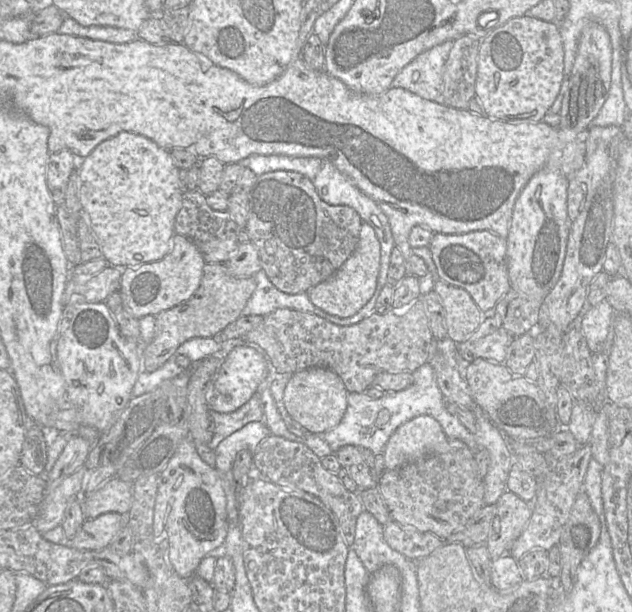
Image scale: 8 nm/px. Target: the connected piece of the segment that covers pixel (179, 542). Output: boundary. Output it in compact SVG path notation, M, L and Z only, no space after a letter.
M190 436L180 442L160 473L153 530L157 538L167 539L168 559L175 572L185 580L196 573L205 556L224 543L228 531L228 515L222 475L201 460Z

